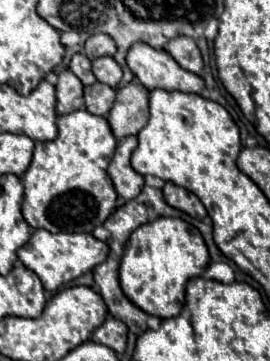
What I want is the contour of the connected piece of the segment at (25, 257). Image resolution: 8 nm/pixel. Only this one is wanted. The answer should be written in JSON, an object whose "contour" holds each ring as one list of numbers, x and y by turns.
{"contour":[[34,230,30,240,18,250,18,260,28,270,38,274,38,278,42,280,42,286,50,292,60,288,62,284,78,278,80,274,90,272,94,266,102,264,106,260,106,256,108,256,108,246,104,242,96,240,90,234,78,234,78,232,52,234,48,230]]}

